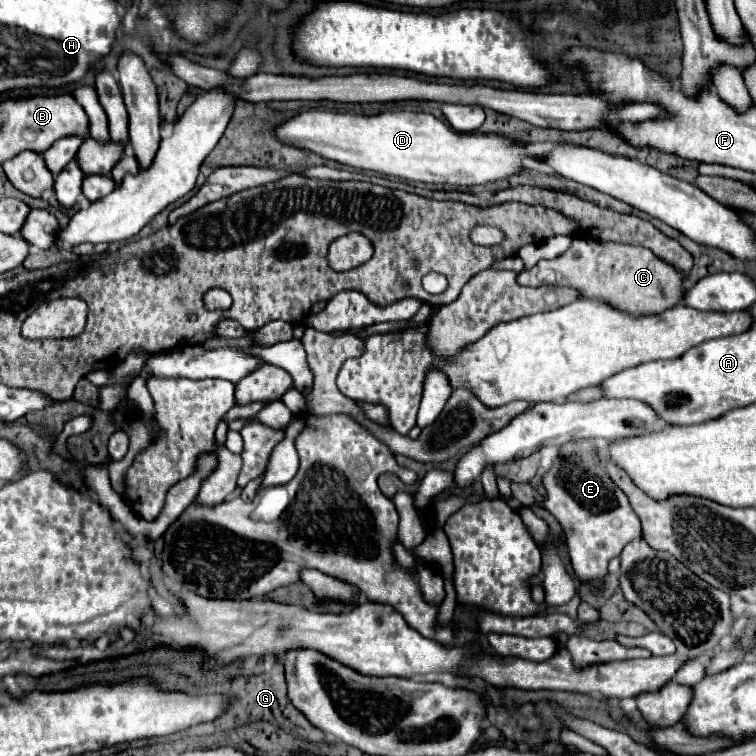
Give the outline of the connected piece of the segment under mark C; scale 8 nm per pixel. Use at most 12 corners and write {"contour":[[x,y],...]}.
{"contour":[[574,238],[520,286],[570,286],[630,314],[684,298],[686,274],[652,250]]}

